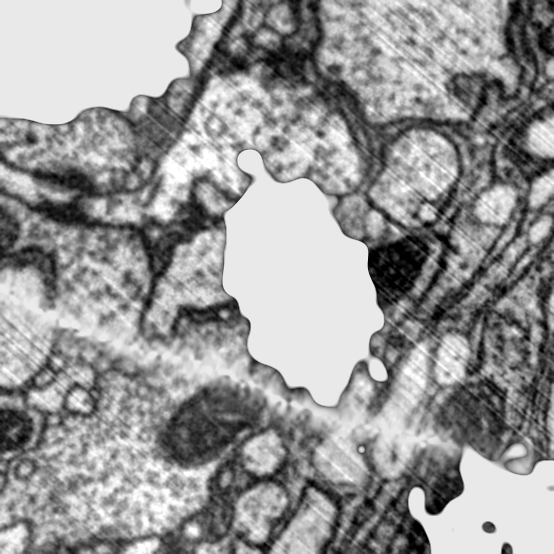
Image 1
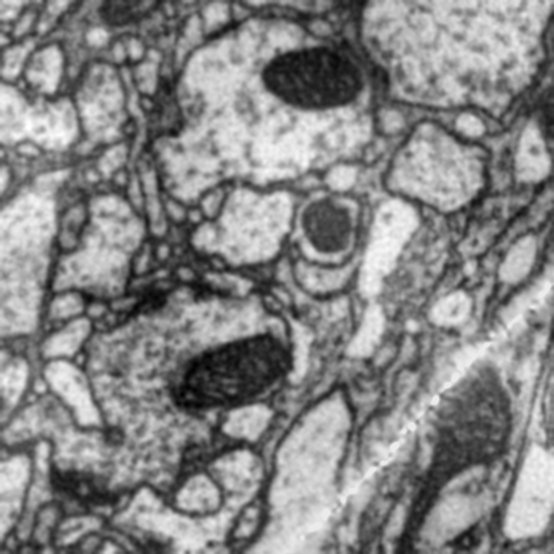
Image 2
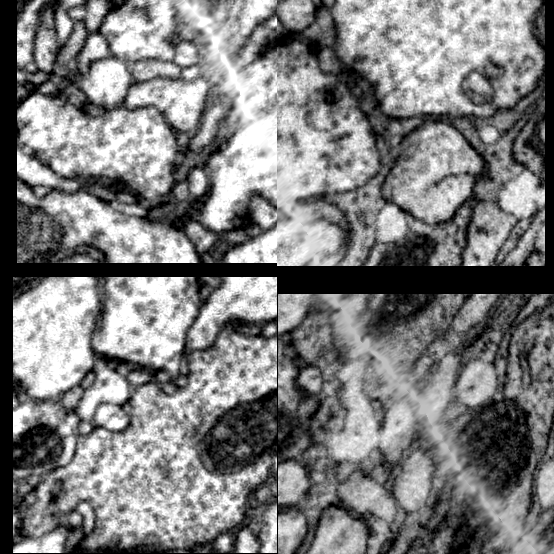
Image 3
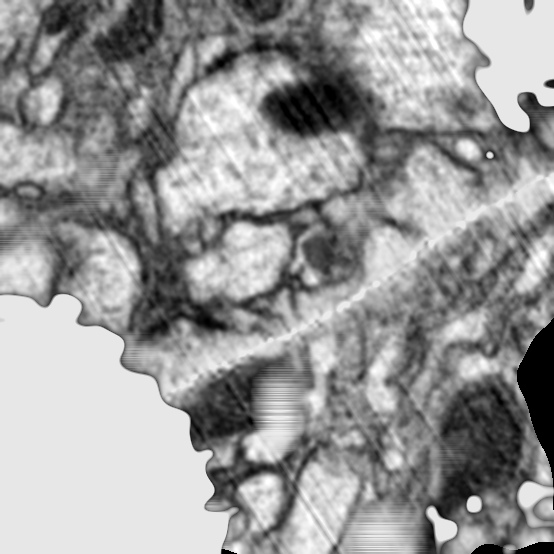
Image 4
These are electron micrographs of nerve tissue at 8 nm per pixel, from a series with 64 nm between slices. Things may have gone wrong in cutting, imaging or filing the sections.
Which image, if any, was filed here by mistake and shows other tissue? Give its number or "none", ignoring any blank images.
none

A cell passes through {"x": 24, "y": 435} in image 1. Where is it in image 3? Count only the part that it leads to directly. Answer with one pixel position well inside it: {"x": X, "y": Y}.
{"x": 29, "y": 441}

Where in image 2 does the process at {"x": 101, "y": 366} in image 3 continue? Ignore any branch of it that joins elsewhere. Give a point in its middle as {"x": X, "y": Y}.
{"x": 66, "y": 343}

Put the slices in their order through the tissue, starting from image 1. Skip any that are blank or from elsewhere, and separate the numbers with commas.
1, 3, 4, 2

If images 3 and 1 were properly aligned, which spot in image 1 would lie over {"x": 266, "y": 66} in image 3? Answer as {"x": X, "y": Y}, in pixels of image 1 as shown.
{"x": 231, "y": 76}

